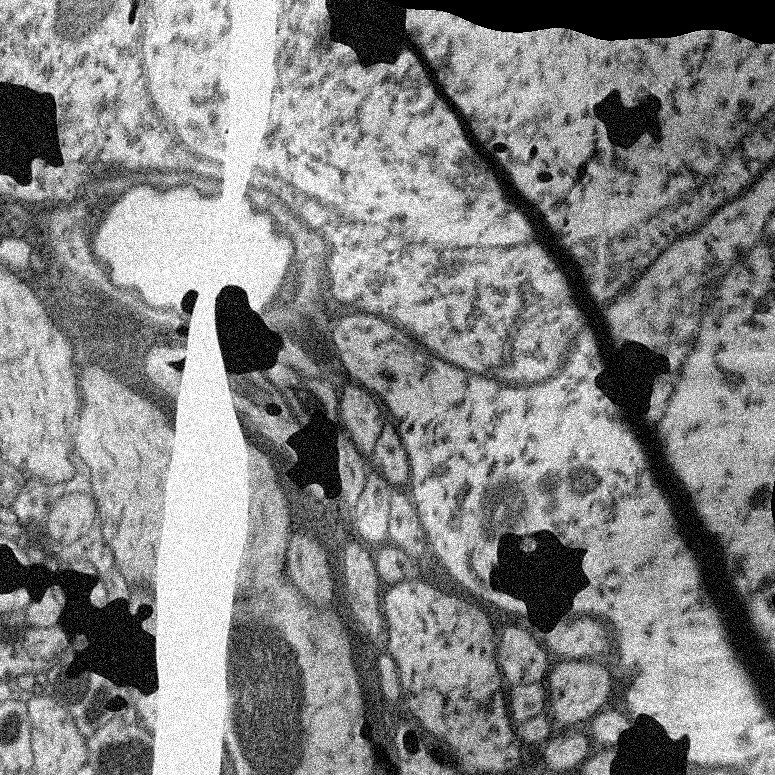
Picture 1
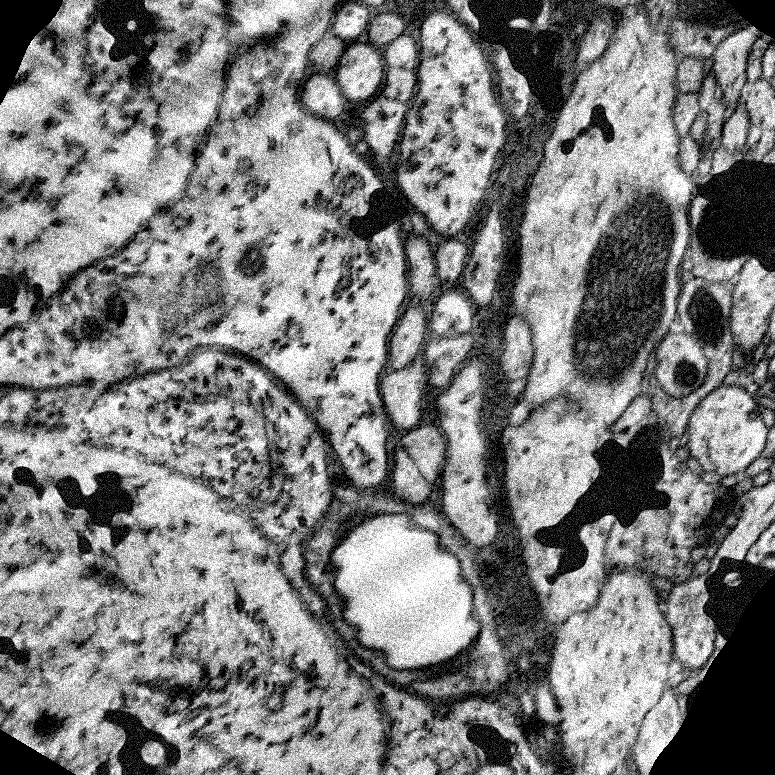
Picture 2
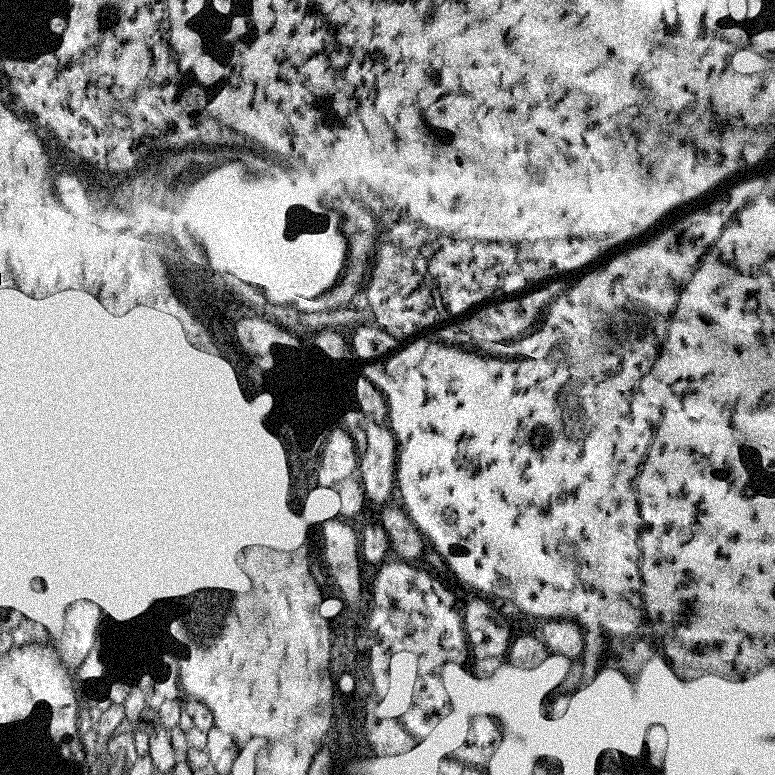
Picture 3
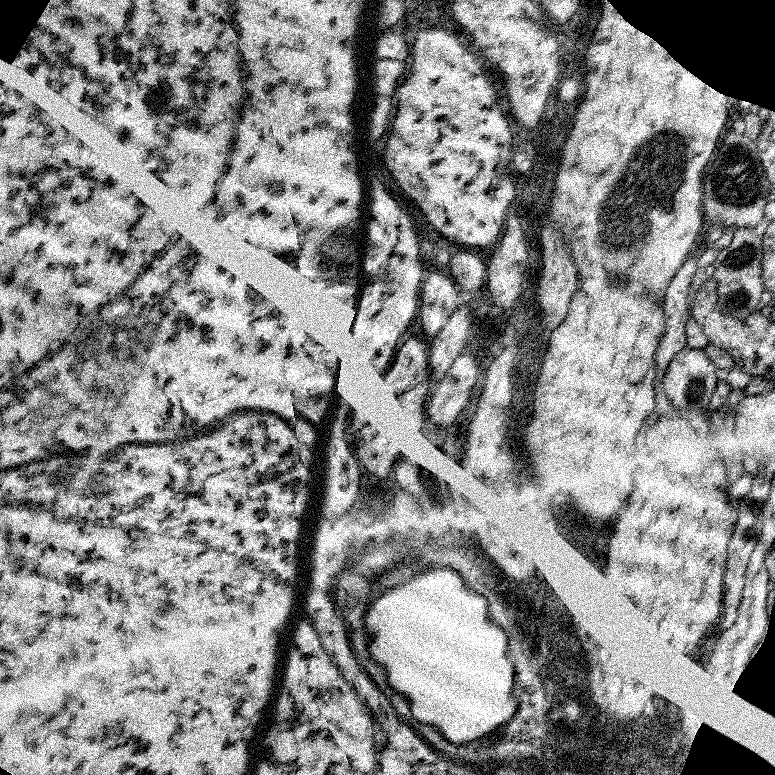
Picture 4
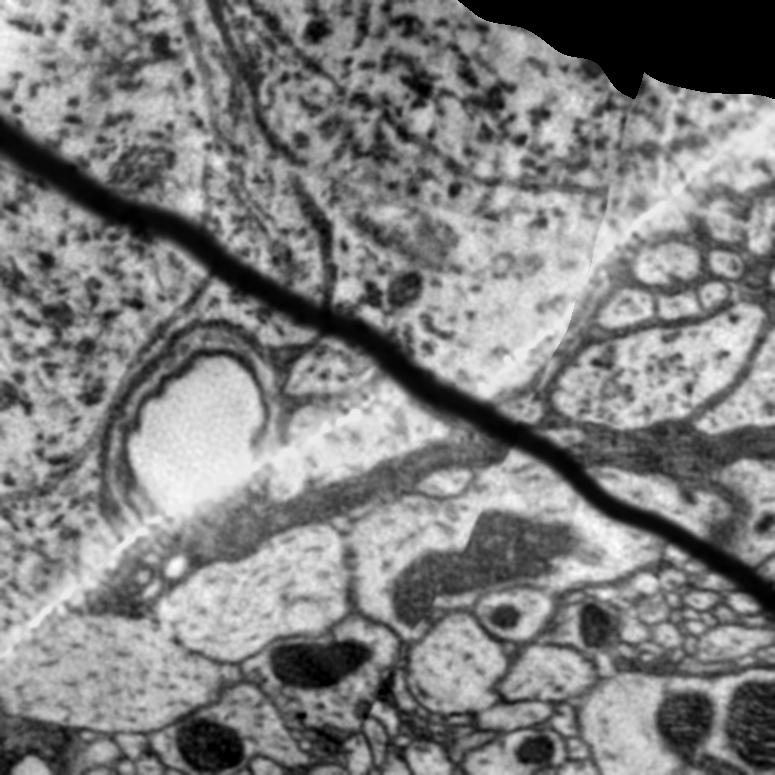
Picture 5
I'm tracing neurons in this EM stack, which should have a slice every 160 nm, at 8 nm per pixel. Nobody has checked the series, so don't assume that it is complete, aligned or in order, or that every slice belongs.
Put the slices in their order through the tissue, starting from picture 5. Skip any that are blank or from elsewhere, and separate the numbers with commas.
5, 3, 2, 1, 4

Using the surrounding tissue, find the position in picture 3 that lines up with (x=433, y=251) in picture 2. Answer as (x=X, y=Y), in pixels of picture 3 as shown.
(x=383, y=539)

